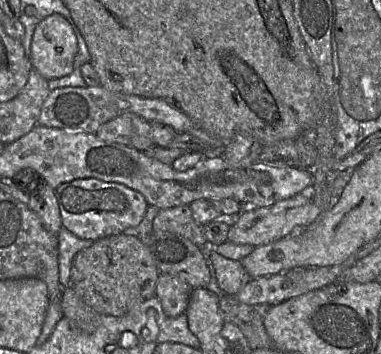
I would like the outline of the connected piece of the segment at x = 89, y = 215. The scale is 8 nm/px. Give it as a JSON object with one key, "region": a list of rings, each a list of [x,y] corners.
{"region":[[[97,178],[76,179],[60,185],[56,190],[62,226],[79,238],[96,241],[123,233],[143,220],[148,208],[144,196],[128,186]]]}

